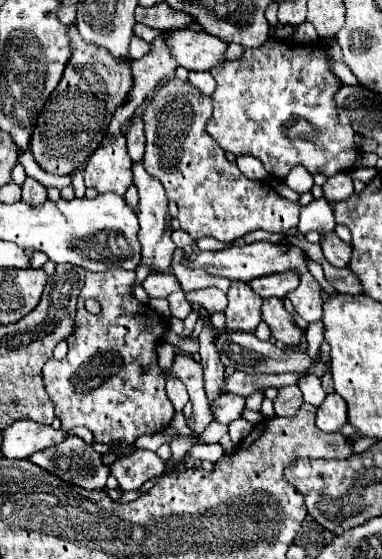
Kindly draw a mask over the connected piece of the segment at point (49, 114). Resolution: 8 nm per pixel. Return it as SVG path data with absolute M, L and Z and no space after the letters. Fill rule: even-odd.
M69 24L67 28L69 36L73 36L73 56L51 94L53 98L49 98L41 110L31 138L31 152L37 164L49 174L59 176L83 168L85 160L99 148L115 110L129 100L133 88L131 62L117 60L115 56L109 56L105 48L81 40L77 24Z

